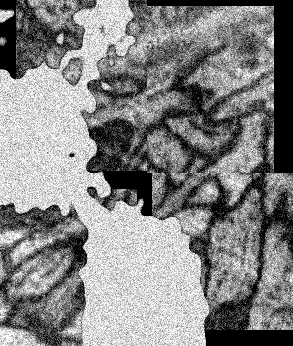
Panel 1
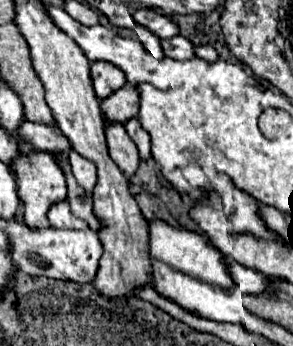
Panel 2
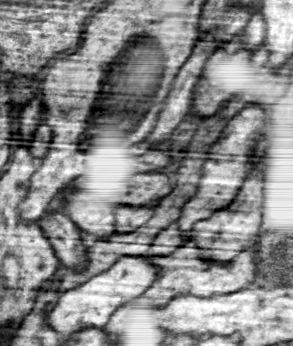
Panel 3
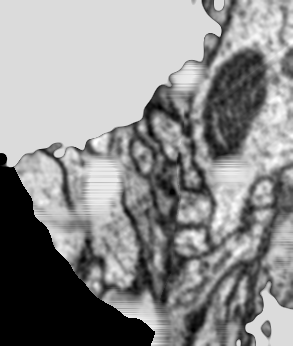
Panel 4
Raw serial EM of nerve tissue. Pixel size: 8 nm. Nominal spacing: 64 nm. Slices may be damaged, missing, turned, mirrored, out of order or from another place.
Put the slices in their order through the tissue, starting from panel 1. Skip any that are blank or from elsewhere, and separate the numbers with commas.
1, 3, 4, 2

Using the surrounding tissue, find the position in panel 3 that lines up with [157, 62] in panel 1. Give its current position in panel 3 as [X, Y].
[13, 214]

